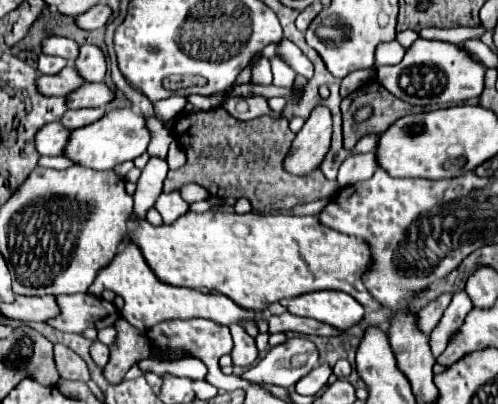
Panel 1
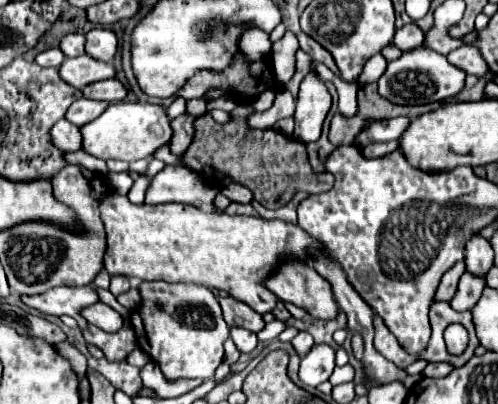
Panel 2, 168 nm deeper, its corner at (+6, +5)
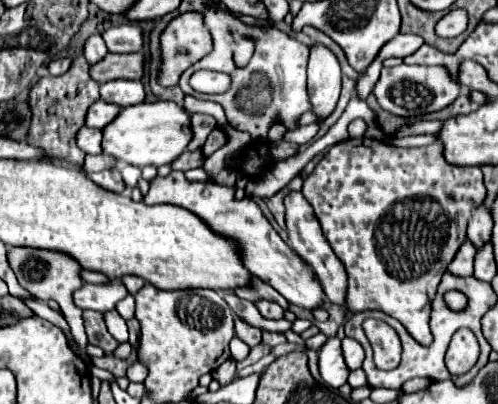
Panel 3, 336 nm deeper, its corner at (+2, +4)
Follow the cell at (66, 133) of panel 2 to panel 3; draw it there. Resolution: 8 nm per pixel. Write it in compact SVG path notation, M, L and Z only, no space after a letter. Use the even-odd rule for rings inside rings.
M84 126L84 128L78 132L78 146L80 146L86 154L102 154L102 150L100 150L100 138L102 138L102 130Z

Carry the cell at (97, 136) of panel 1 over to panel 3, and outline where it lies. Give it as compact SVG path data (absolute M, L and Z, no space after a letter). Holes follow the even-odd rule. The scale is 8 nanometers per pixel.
M160 100L122 108L116 120L104 128L102 148L104 154L114 156L116 160L144 168L144 166L172 164L186 150L190 140L192 140L190 114L176 102Z

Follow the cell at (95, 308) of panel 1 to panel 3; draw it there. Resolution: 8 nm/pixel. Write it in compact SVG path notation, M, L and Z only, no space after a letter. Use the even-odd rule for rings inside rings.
M116 310L104 312L104 318L106 318L108 332L110 332L118 342L128 342L128 328L126 328L126 320L124 320Z

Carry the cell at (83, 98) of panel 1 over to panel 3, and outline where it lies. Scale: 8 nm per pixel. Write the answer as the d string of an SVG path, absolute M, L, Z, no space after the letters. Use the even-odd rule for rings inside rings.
M112 80L100 86L100 94L102 100L118 104L122 108L132 106L132 104L140 104L146 98L146 90L144 84L140 80Z

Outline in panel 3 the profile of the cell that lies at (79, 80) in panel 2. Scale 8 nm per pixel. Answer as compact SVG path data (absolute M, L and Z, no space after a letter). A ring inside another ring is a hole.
M108 54L102 62L90 68L90 76L104 84L110 80L140 80L144 76L144 54Z

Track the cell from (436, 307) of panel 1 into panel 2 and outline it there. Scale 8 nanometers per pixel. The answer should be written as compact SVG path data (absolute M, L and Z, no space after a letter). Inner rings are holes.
M460 261L460 263L456 263L452 269L448 269L448 271L444 273L442 281L440 281L440 287L438 287L438 291L436 291L434 301L450 301L450 299L454 297L454 293L456 293L458 279L462 277L464 271L466 271L464 261Z

